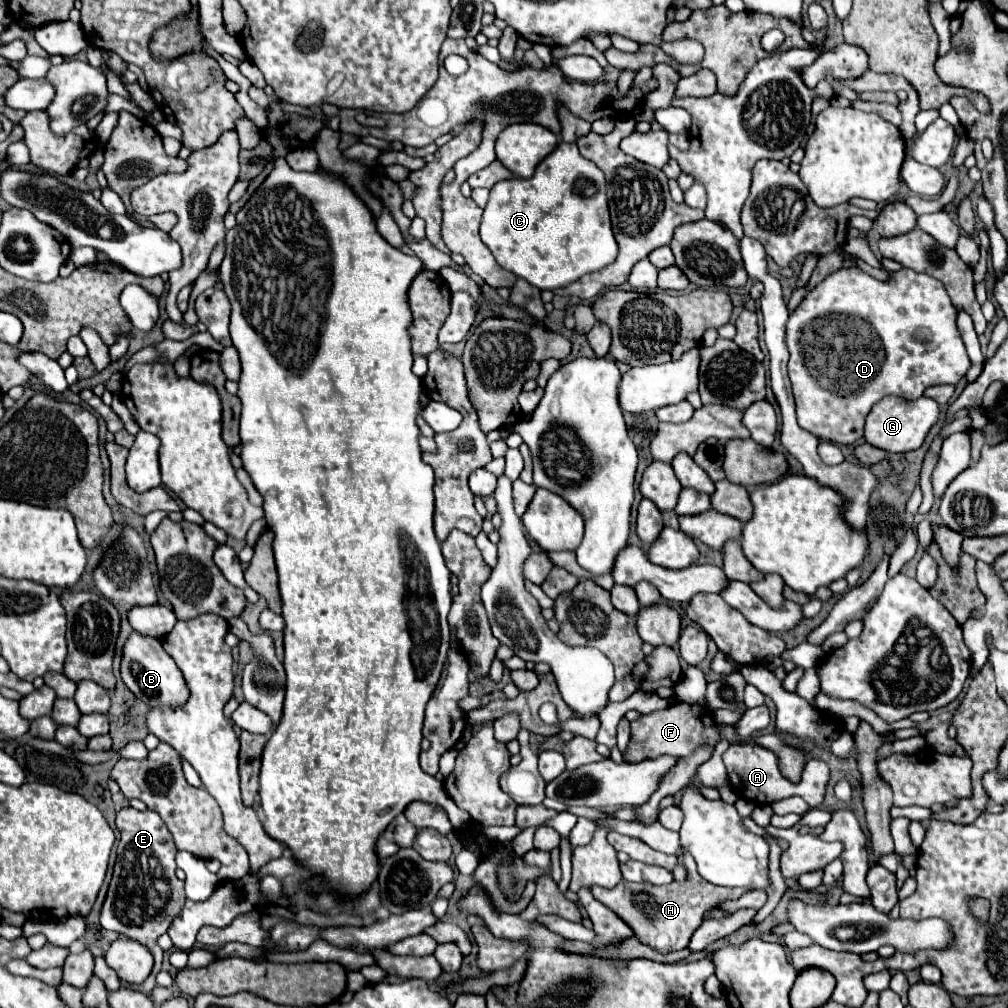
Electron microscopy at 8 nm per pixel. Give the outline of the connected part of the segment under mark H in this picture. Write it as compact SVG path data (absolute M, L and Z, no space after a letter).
M687 854L687 878L683 882L673 880L667 886L653 886L653 884L637 884L621 880L611 890L601 886L591 886L589 890L599 902L603 902L607 908L619 914L633 928L637 940L663 954L687 948L693 932L701 926L709 910L719 908L719 904L725 900L737 900L741 894L747 892L743 888L721 888L705 884L705 880L701 880L701 876L697 874L695 860L691 854Z

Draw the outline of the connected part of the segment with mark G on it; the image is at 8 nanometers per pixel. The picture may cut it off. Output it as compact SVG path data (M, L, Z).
M885 396L883 400L879 400L869 416L867 416L867 424L865 424L865 440L875 446L881 448L885 452L909 452L909 450L917 450L929 428L937 422L939 418L939 404L935 400L929 400L925 396L921 396L919 400L905 400L905 398L897 398L897 396Z

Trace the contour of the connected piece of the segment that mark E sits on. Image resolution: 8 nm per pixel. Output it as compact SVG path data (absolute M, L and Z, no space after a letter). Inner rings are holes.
M131 806L123 808L117 812L117 830L121 834L117 846L119 856L113 866L113 878L103 902L99 924L105 930L113 930L153 948L157 938L169 930L185 904L183 882L175 876L177 848L173 848L169 830L163 826L157 812L139 812Z

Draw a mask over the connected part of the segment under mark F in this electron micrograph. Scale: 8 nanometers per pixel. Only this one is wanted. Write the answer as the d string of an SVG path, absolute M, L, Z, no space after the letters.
M671 704L665 710L639 716L637 720L631 722L631 740L627 744L627 750L623 752L623 760L641 762L661 754L685 758L705 742L711 744L719 742L719 730L715 728L715 718L711 716L711 712L705 706L697 704Z

